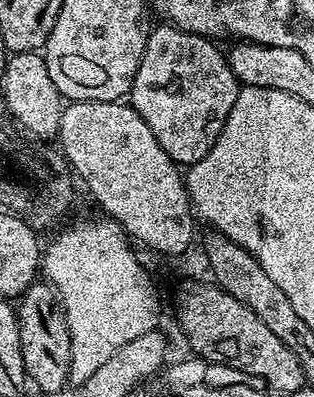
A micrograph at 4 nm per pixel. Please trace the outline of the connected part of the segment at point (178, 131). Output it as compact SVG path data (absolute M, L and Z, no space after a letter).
M162 24L150 31L147 35L147 43L145 44L145 52L141 56L141 64L137 68L137 76L131 85L129 95L130 105L135 107L145 120L145 124L149 124L149 128L153 132L153 136L157 136L157 144L161 144L161 148L165 148L165 152L170 156L176 164L183 168L190 168L193 164L197 164L197 160L205 160L205 156L209 156L209 148L213 148L213 144L217 144L217 136L221 136L221 128L225 128L225 120L229 116L229 112L233 108L233 104L237 100L241 89L241 83L231 70L230 64L227 62L227 55L221 49L218 50L216 43L210 38L202 38L200 34L190 34L184 30L180 30L178 26L170 24Z

